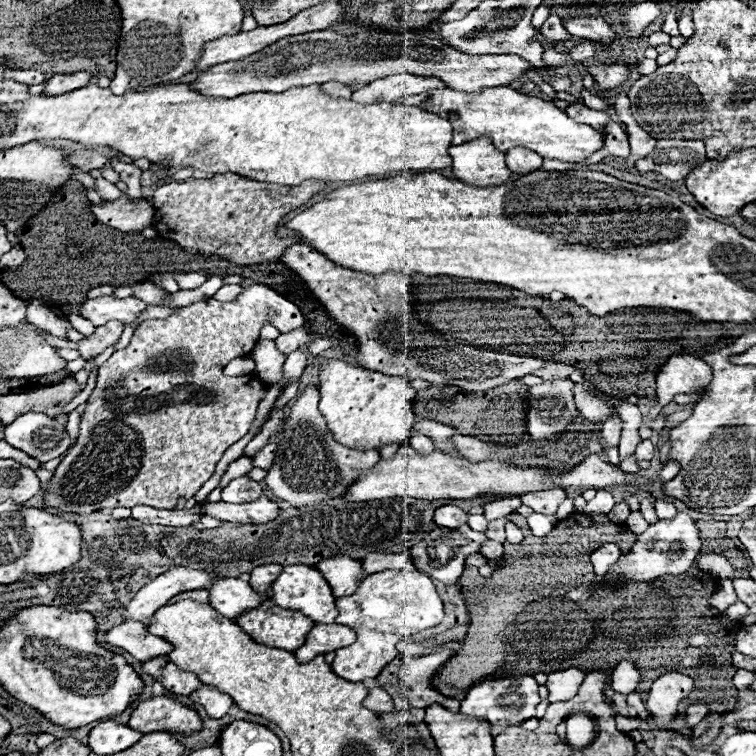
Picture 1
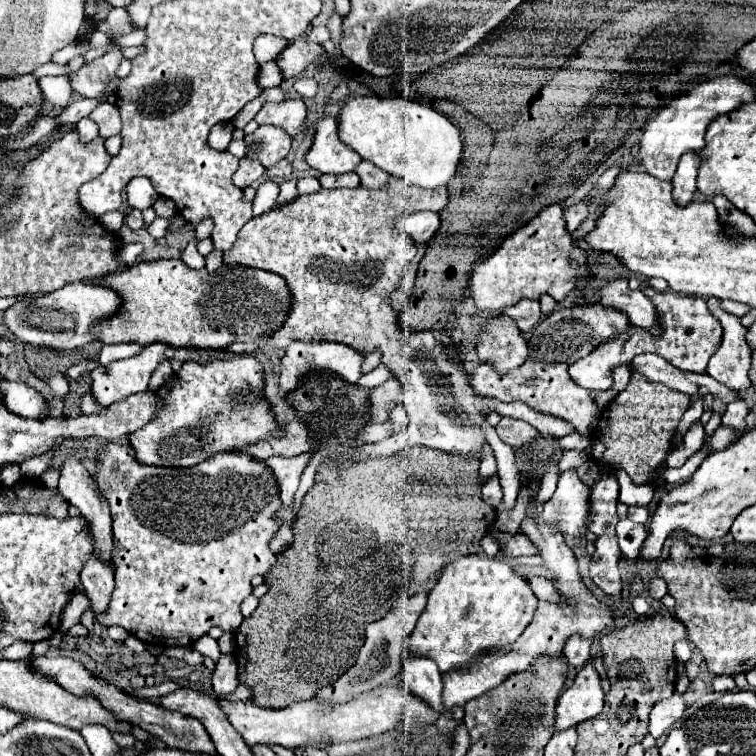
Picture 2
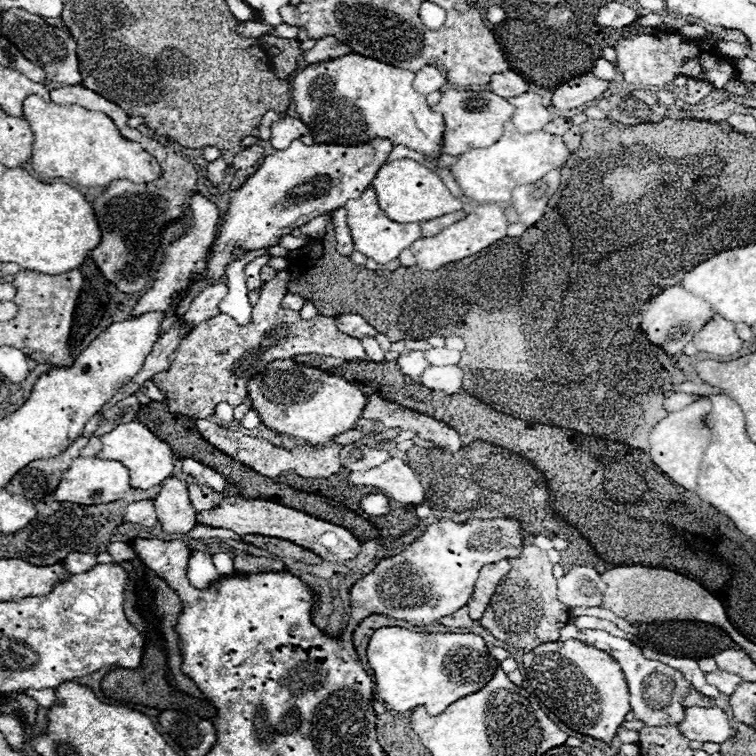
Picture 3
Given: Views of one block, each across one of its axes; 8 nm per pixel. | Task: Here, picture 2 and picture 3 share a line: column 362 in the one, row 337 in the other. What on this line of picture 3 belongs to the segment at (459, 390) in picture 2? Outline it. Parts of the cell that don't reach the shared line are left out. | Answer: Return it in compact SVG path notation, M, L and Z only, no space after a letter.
M280 270L272 280L266 282L266 286L260 292L258 302L252 308L252 322L250 324L238 326L238 324L234 324L234 320L230 316L218 314L214 320L198 324L190 332L190 336L180 342L180 346L168 358L170 368L166 372L160 372L160 374L150 378L160 388L160 392L166 396L166 404L168 404L170 412L184 414L188 418L208 418L214 414L214 408L220 402L228 402L230 406L238 406L246 400L248 382L258 372L262 372L274 360L294 358L296 354L320 354L320 356L334 356L334 358L342 358L342 360L366 360L366 352L364 352L360 340L340 332L336 328L336 322L330 316L318 314L313 319L304 320L299 312L284 310L280 306L280 300L282 300L282 296L288 294L288 282L290 282L288 270Z

